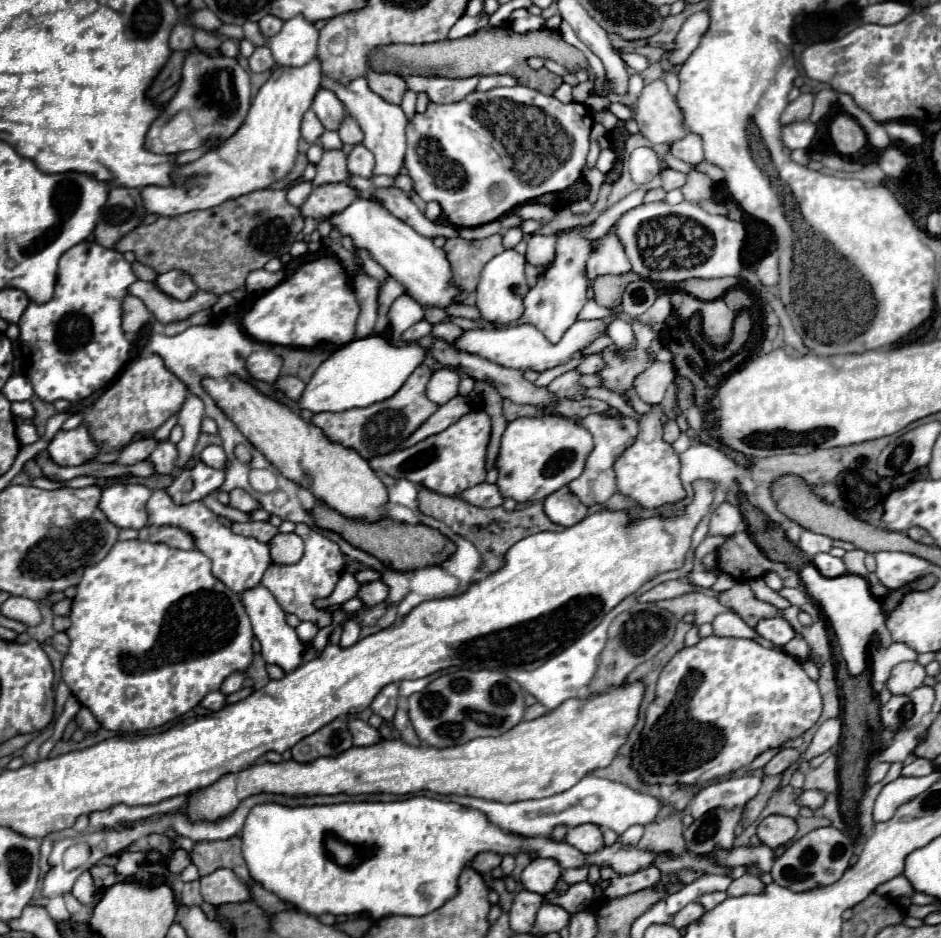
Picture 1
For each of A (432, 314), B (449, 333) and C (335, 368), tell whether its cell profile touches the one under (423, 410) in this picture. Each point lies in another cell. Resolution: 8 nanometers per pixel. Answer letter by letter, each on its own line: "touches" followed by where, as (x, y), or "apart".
A: apart
B: apart
C: touches (373, 403)

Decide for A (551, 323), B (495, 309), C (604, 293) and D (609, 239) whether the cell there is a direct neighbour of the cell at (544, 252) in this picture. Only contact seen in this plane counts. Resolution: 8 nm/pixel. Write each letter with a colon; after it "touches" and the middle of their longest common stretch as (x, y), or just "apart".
A: touches (553, 258)
B: touches (525, 259)
C: apart
D: apart

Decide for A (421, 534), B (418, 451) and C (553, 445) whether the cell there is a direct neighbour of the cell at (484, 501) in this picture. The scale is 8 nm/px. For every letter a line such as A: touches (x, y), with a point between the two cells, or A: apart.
A: apart
B: touches (471, 487)
C: touches (499, 490)

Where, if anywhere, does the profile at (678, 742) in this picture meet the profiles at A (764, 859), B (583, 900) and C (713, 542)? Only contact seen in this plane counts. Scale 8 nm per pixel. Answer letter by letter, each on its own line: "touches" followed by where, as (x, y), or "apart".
A: apart
B: apart
C: apart

